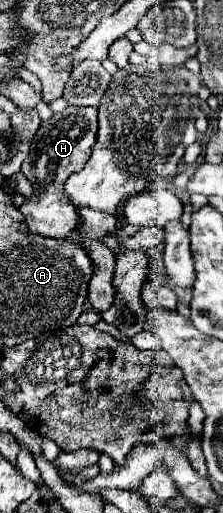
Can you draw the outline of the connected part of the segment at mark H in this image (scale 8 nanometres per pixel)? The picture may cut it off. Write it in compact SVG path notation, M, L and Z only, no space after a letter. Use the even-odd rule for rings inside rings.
M68 106L64 112L52 114L52 118L42 122L42 126L38 128L30 146L30 154L22 162L22 172L34 188L34 196L20 206L20 212L24 214L30 232L48 238L66 238L70 230L74 230L78 212L70 204L64 184L70 174L80 172L86 166L90 158L90 148L96 142L96 132L98 108L80 106Z

